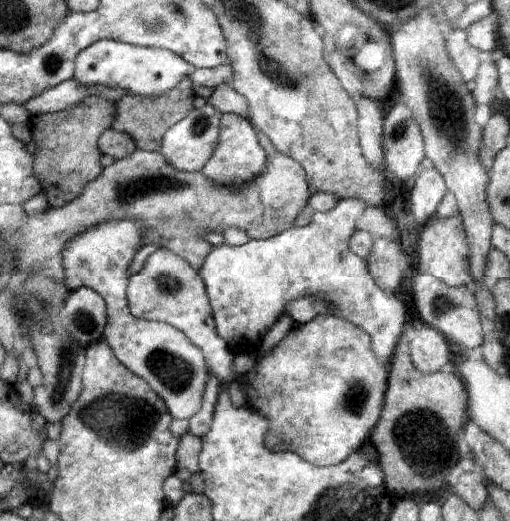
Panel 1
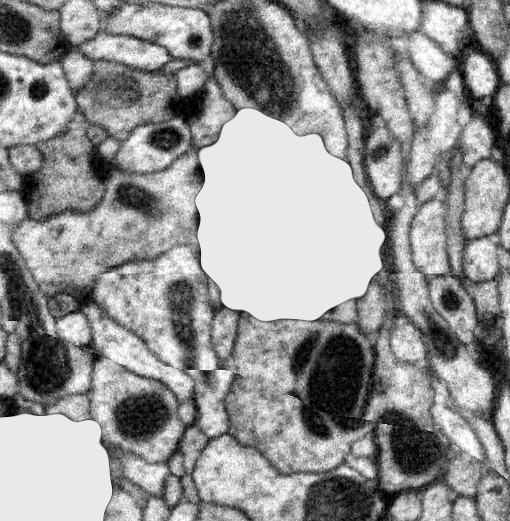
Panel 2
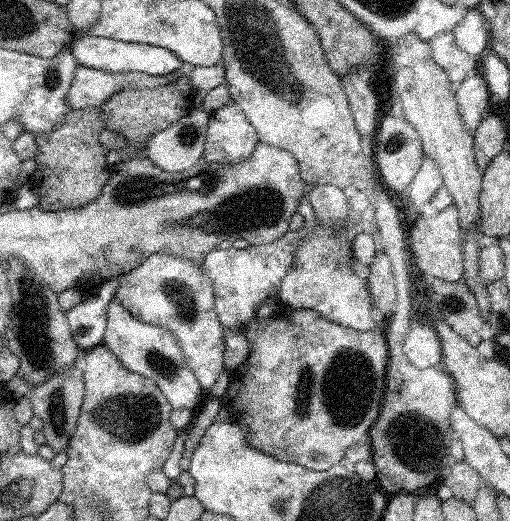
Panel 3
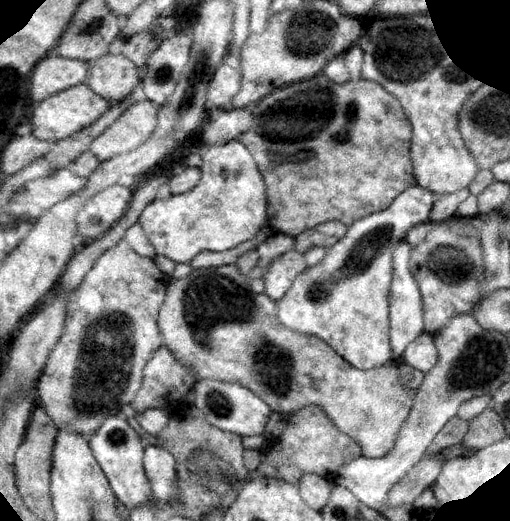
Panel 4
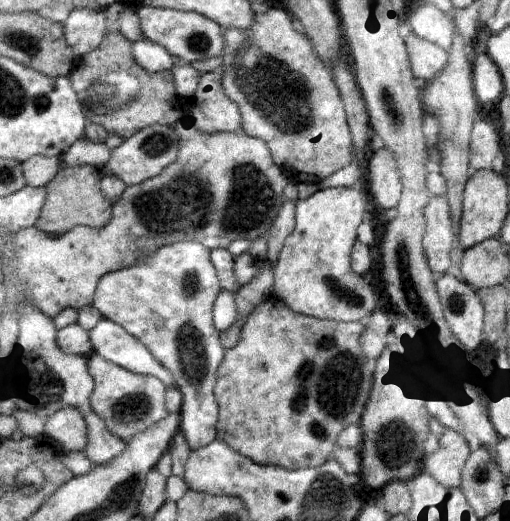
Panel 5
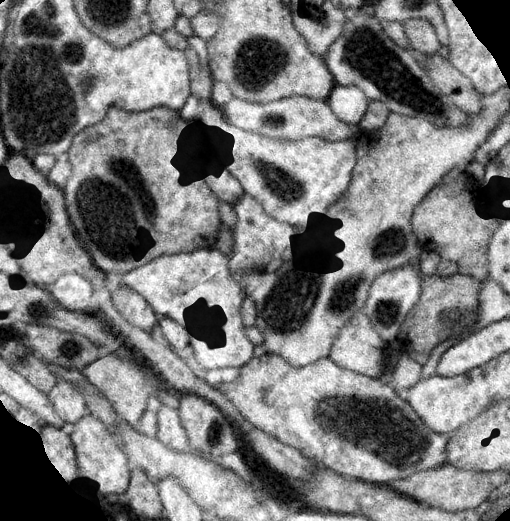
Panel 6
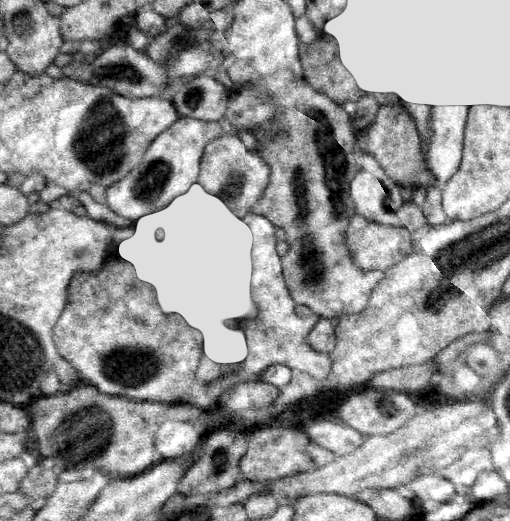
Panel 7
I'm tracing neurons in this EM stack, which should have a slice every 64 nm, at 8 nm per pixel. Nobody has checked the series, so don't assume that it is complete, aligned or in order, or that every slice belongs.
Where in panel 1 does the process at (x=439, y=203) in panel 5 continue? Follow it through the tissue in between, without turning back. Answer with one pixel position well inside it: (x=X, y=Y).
(x=444, y=248)

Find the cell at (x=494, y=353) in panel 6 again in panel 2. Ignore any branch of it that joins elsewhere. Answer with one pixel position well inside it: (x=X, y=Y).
(x=149, y=57)

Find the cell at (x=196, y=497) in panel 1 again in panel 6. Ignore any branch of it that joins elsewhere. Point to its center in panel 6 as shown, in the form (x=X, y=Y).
(x=163, y=15)

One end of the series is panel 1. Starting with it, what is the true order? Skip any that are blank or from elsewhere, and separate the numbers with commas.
1, 7, 3, 6, 2, 4, 5

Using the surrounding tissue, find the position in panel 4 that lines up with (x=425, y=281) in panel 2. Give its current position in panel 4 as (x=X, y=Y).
(x=163, y=106)

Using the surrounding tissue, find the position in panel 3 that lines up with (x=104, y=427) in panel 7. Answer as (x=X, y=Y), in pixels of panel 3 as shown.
(x=412, y=420)

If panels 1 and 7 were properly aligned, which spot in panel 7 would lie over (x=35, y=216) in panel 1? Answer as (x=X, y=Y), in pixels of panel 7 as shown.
(x=291, y=33)

